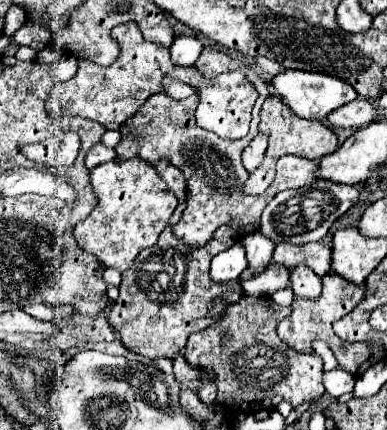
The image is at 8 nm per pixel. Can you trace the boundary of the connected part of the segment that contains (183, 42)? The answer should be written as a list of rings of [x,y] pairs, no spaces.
[[[176,36],[174,44],[170,46],[172,62],[178,66],[192,66],[196,62],[196,58],[200,56],[202,46],[204,44],[194,36]]]

